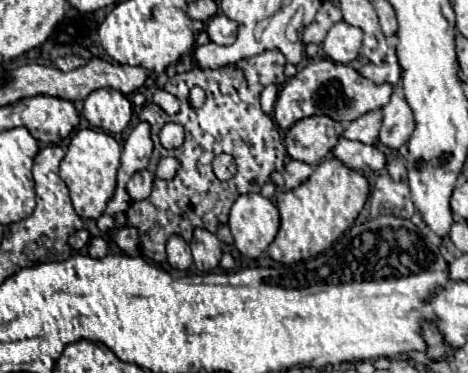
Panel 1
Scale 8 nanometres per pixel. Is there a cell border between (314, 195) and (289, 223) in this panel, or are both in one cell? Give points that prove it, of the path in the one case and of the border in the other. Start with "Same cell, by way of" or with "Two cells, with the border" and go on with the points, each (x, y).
Same cell, by way of (305, 210)

